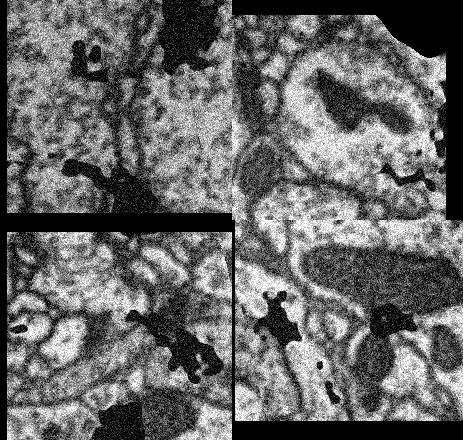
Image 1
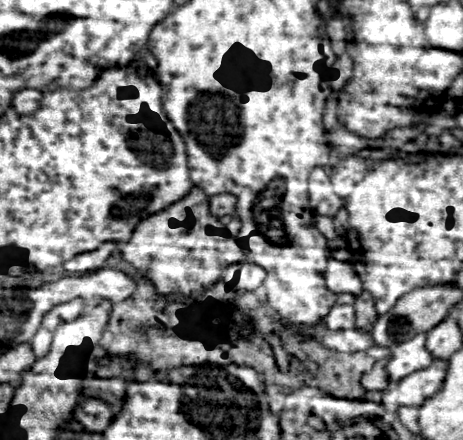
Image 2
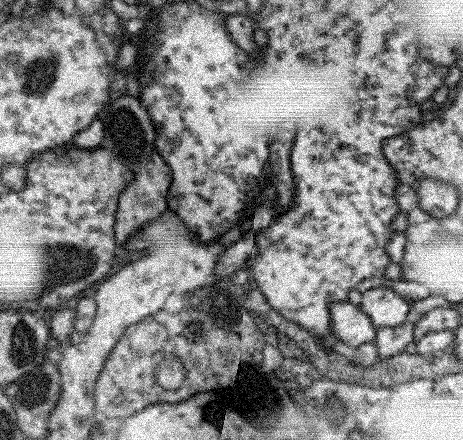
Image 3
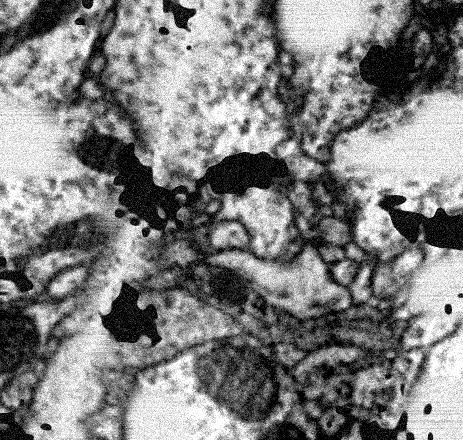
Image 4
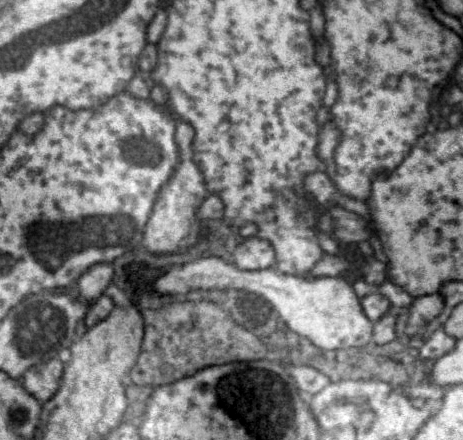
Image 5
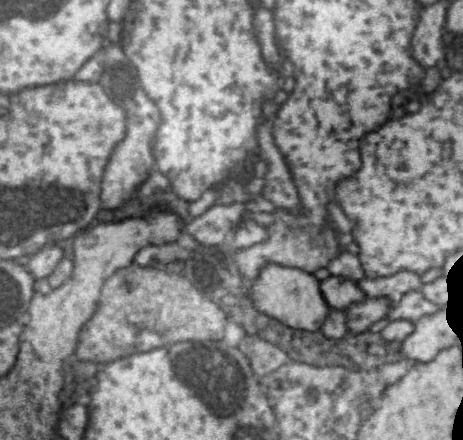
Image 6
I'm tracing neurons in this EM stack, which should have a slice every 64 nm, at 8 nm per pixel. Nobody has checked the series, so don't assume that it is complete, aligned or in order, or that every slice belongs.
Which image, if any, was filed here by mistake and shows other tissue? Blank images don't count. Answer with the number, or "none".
none

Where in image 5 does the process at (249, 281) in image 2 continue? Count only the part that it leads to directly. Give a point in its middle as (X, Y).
(253, 253)

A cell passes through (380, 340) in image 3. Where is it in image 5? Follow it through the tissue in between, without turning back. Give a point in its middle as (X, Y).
(425, 309)

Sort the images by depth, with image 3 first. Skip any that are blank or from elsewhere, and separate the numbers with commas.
3, 1, 6, 5, 4, 2

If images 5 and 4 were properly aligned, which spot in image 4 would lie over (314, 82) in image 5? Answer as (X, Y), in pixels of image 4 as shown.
(269, 54)

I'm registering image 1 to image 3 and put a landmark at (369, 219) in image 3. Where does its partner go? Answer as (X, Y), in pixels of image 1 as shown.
(40, 239)

